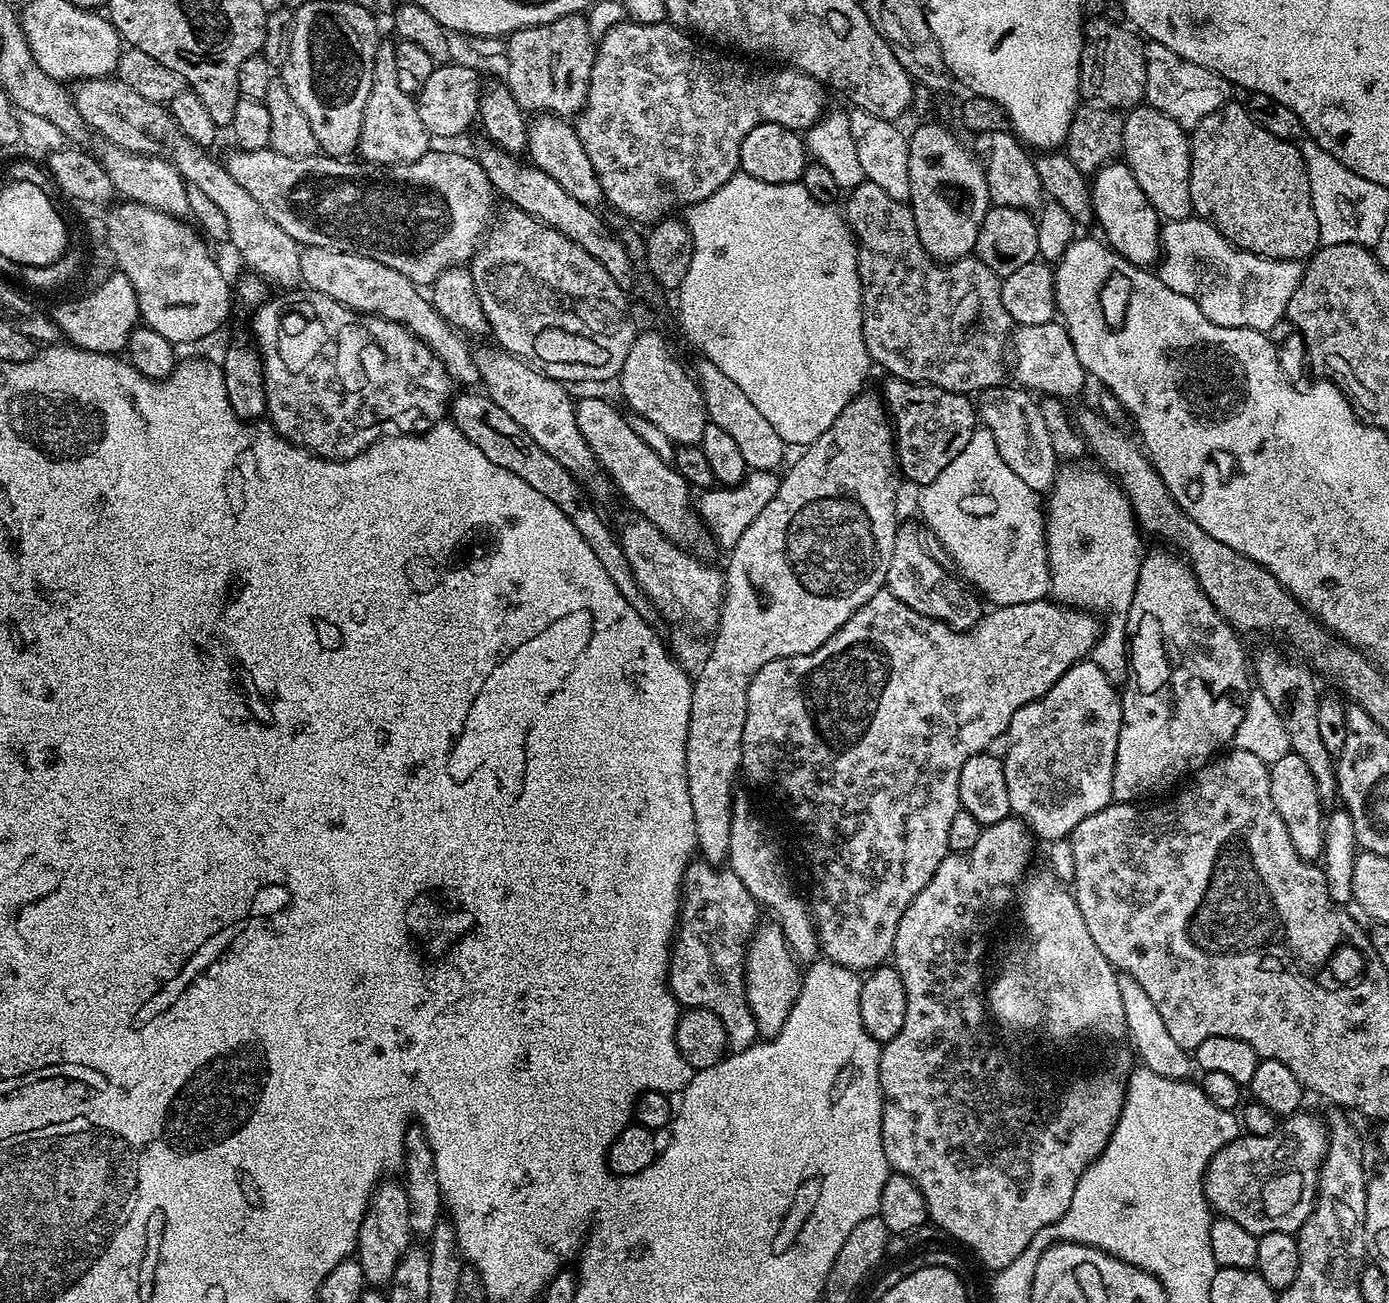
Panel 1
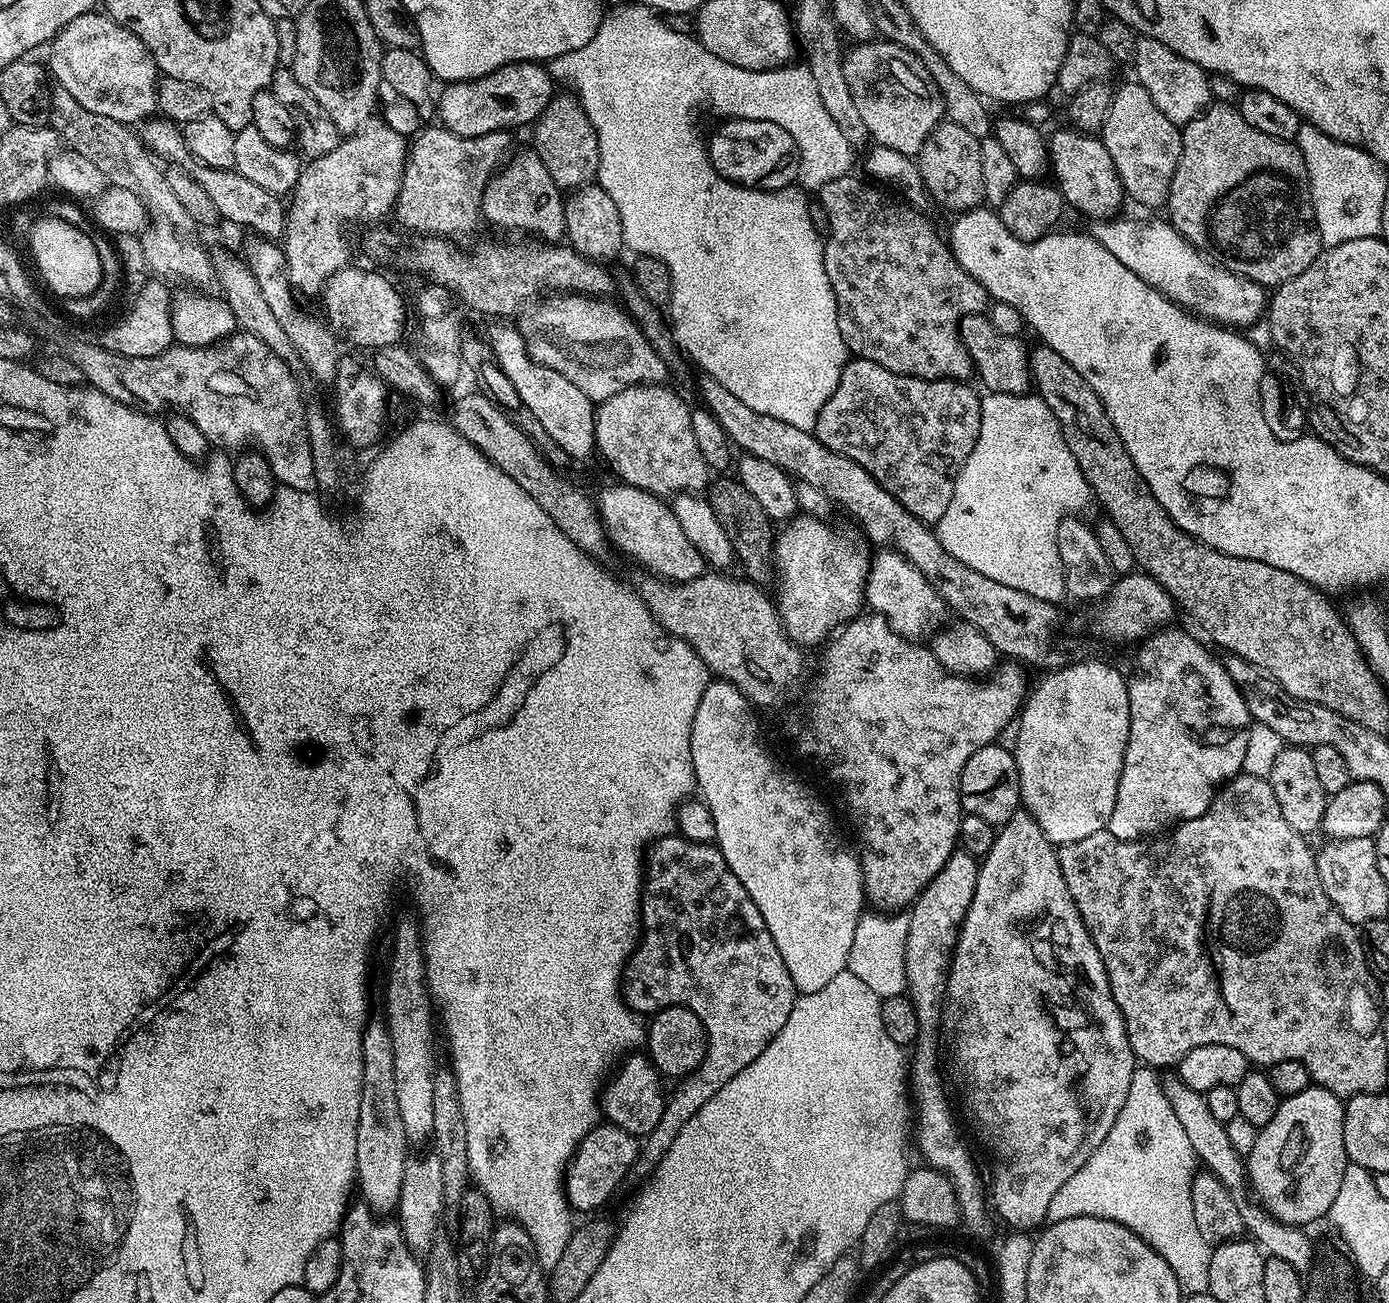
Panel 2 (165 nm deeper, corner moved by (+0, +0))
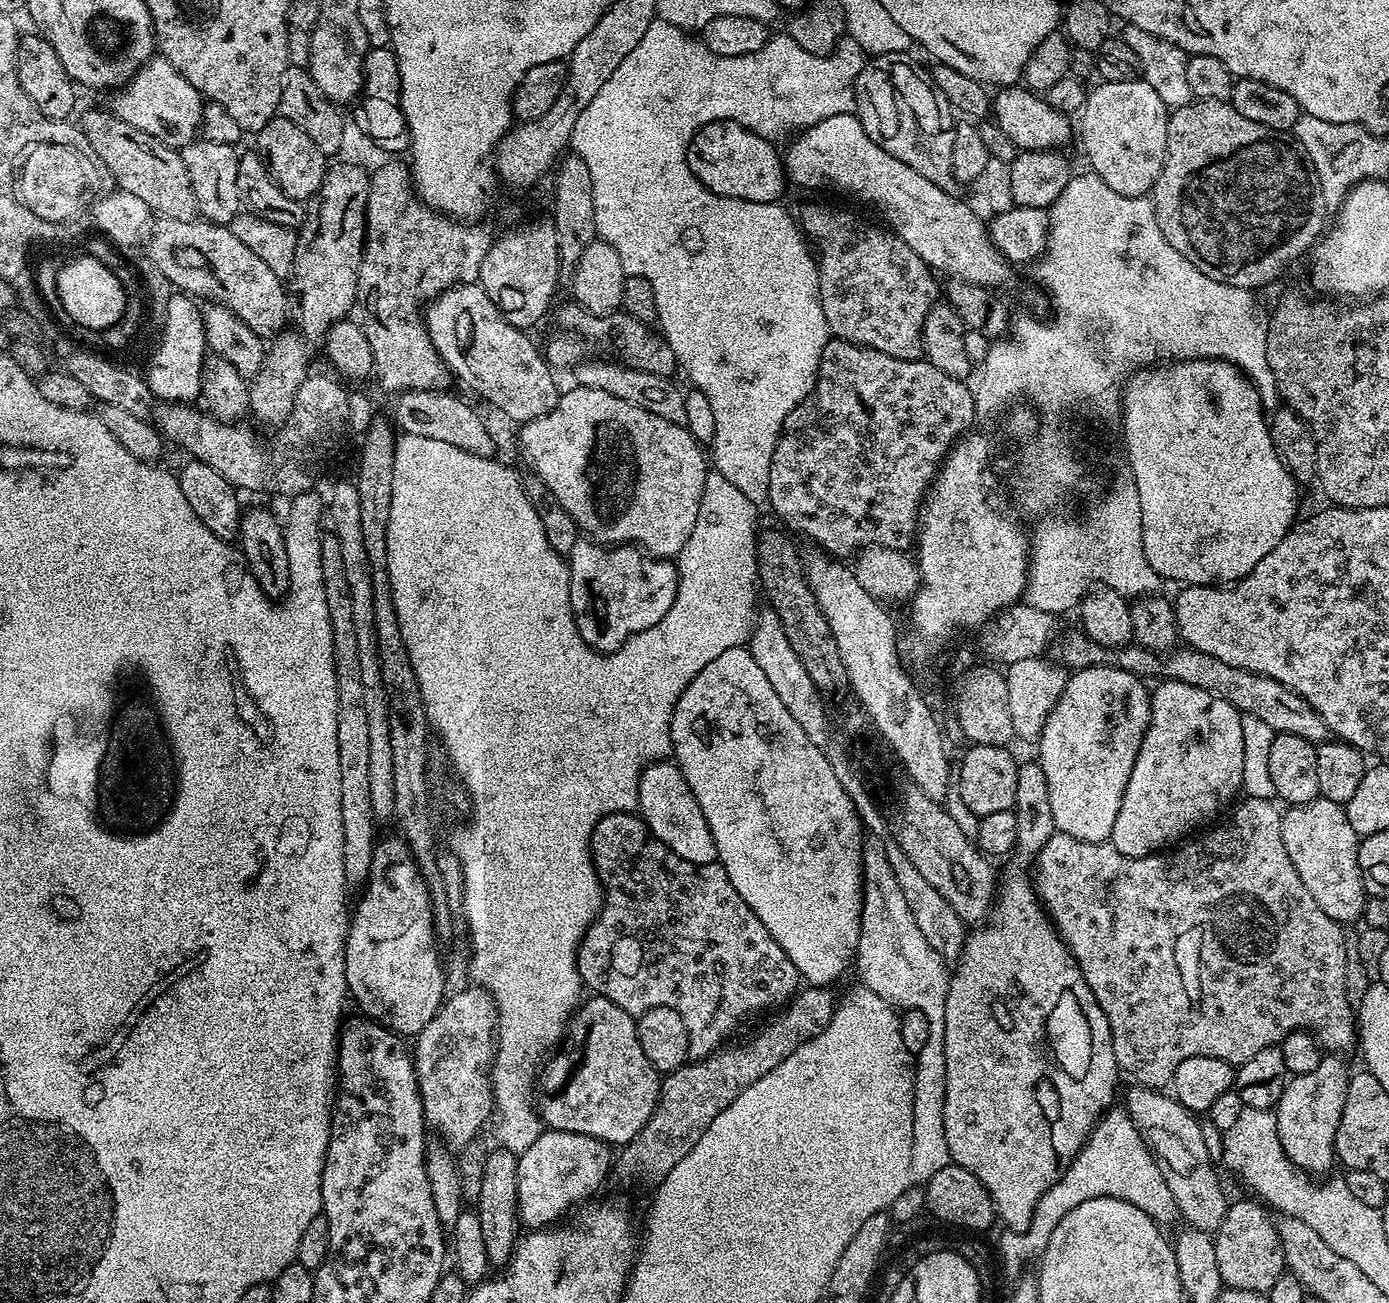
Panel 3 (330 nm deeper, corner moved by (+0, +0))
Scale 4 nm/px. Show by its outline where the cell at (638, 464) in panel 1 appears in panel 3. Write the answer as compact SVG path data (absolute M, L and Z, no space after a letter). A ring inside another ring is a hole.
M479 283L474 284L457 284L455 288L447 288L442 295L436 297L427 305L424 312L424 325L428 328L430 334L430 342L434 342L434 350L438 350L438 354L442 358L442 362L448 367L449 373L453 377L460 376L460 380L468 388L473 388L478 395L484 400L489 400L494 407L500 412L505 412L510 419L516 420L517 425L525 424L527 420L538 418L542 414L546 414L550 410L554 410L556 401L558 399L558 391L556 392L556 380L552 377L553 369L550 367L548 361L545 359L545 353L540 348L536 349L532 345L532 340L527 331L515 328L510 322L506 322L506 318L494 306L494 302L490 302L490 298L484 293L483 288Z

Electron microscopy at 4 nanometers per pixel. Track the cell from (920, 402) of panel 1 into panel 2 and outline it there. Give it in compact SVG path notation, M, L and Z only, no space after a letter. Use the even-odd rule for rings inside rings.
M852 358L845 363L842 374L838 378L838 386L834 386L834 394L830 394L830 398L824 403L816 418L814 435L830 450L858 462L858 466L865 468L902 507L910 510L910 514L914 514L924 524L936 526L939 525L942 514L946 514L946 506L950 506L954 482L958 478L966 458L970 458L970 450L974 450L974 442L978 442L981 397L976 396L975 390L970 385L971 383L963 380L924 380L920 376L903 376L897 372L886 370L886 366L878 366L878 362Z

